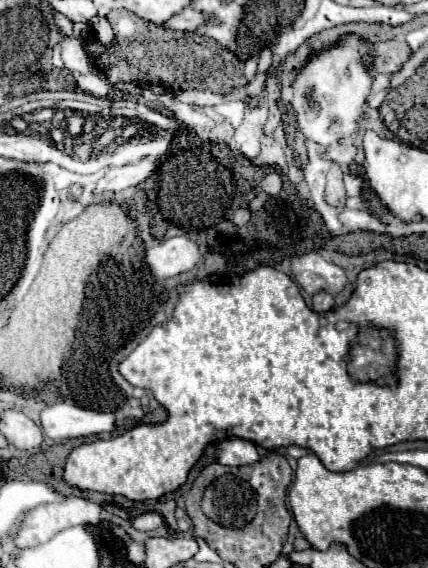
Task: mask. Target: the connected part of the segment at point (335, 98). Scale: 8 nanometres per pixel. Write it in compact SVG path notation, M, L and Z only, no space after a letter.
M346 35L336 47L312 55L310 61L300 69L294 81L294 97L290 105L298 115L300 129L306 139L318 145L334 145L340 139L352 135L356 121L364 117L364 103L370 93L372 73L364 61L360 49L368 49L358 35Z

